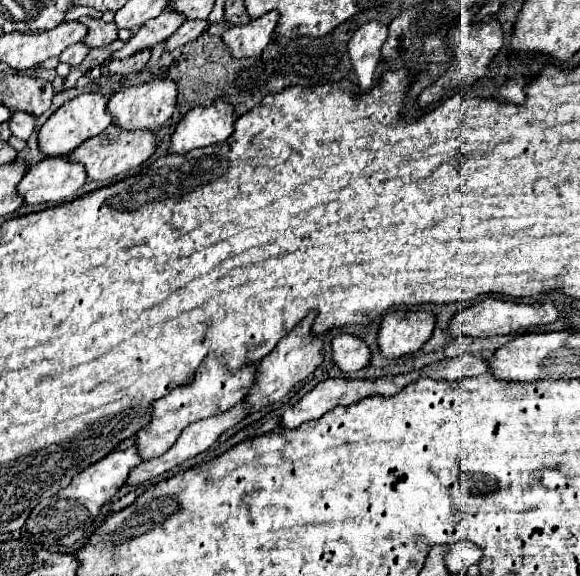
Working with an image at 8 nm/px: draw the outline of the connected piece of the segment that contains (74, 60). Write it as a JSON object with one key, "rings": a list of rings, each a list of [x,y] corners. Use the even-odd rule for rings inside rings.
{"rings":[[[78,42],[78,44],[66,48],[66,50],[60,54],[60,62],[66,62],[66,64],[70,64],[70,66],[78,66],[78,64],[86,58],[88,52],[90,52],[90,48],[88,48],[84,42]]]}

